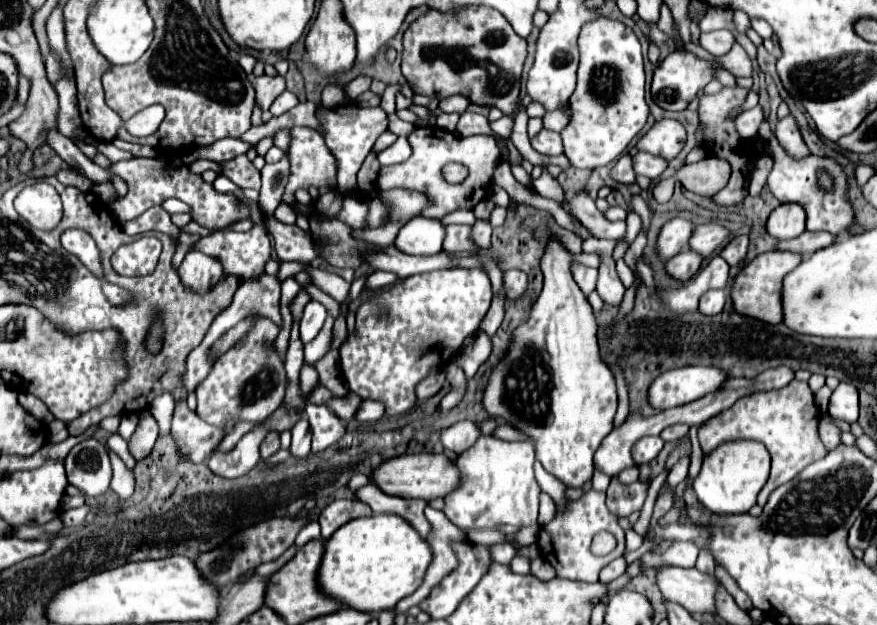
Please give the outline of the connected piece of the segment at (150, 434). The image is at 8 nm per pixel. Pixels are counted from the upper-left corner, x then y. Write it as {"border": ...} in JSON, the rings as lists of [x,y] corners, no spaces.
{"border":[[[144,411],[140,415],[140,423],[138,423],[132,439],[128,441],[128,449],[136,457],[136,461],[148,457],[148,453],[154,447],[156,437],[158,437],[158,423],[154,421],[154,417],[148,411]]]}

